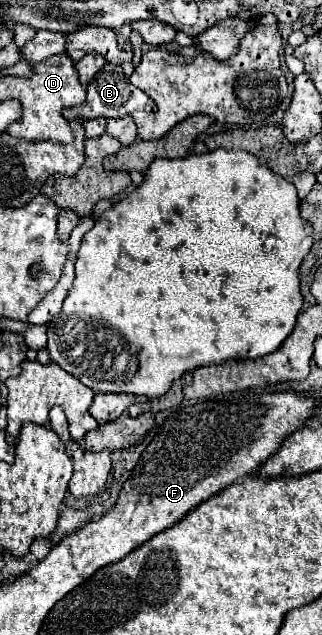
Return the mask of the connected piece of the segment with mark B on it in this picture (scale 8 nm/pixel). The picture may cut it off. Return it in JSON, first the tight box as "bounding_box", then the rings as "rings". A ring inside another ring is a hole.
{"bounding_box":[79,63,155,119],"rings":[[[105,63],[103,69],[89,81],[87,99],[79,109],[79,119],[121,119],[133,115],[137,109],[155,111],[155,103],[143,91],[129,83],[121,67]]]}

